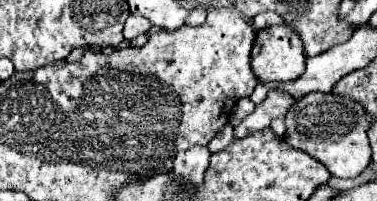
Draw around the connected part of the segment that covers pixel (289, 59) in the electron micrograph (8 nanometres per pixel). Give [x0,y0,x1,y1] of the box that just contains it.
[252,25,304,81]

